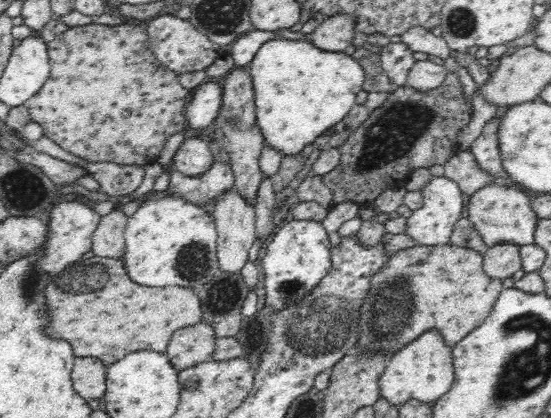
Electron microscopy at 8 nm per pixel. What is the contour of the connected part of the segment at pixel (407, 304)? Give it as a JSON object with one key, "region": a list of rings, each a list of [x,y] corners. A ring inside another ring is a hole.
{"region":[[[448,243],[398,250],[370,277],[370,289],[356,315],[359,335],[353,352],[359,351],[362,356],[384,354],[392,357],[428,329],[440,329],[444,341],[453,348],[476,329],[476,325],[486,321],[503,290],[500,283],[486,275],[483,256],[470,248]]]}

